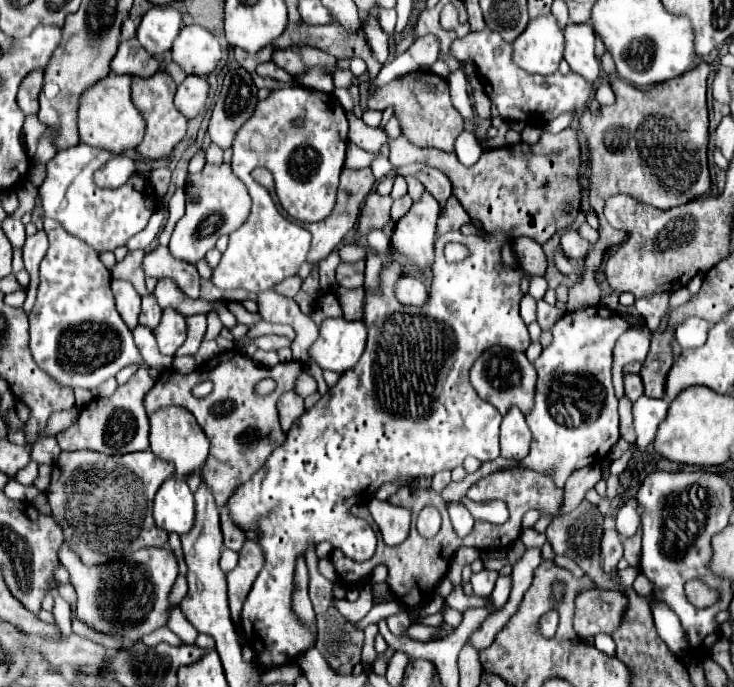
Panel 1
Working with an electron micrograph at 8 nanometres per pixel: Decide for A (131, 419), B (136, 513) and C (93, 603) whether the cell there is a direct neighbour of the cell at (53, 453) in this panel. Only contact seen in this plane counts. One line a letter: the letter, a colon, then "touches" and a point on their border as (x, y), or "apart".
A: touches (58, 444)
B: touches (57, 459)
C: apart

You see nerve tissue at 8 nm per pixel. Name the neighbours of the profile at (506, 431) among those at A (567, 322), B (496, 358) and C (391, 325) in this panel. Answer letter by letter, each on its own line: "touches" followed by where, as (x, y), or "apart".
A: touches (531, 435)
B: touches (517, 408)
C: touches (499, 436)

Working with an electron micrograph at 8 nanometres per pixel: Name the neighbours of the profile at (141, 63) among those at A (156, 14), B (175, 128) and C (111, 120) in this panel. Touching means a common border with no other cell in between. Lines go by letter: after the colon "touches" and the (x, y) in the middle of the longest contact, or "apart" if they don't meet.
A: touches (143, 47)
B: touches (145, 77)
C: touches (120, 74)

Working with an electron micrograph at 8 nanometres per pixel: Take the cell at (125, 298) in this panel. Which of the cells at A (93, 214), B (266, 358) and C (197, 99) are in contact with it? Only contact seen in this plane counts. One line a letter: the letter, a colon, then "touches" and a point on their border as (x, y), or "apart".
A: apart
B: apart
C: apart

